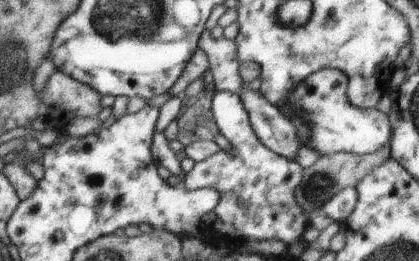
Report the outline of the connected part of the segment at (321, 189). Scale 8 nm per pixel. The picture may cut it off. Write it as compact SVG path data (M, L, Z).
M382 146L382 148L370 152L370 154L342 151L321 156L312 166L303 169L302 182L296 188L296 202L298 202L298 206L304 210L304 214L308 217L318 213L320 206L326 200L332 198L343 188L355 188L366 174L377 169L388 158L391 158L391 148L389 146Z

